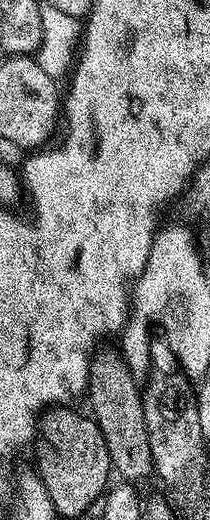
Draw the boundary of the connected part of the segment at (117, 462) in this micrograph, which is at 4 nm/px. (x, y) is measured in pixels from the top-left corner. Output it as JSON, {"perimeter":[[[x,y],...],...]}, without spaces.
{"perimeter":[[[97,350],[90,360],[90,387],[96,390],[92,399],[104,407],[95,416],[96,424],[108,436],[108,452],[112,458],[115,474],[124,481],[144,479],[153,474],[150,445],[147,441],[146,425],[143,423],[143,401],[141,388],[136,388],[137,376],[132,374],[119,350]]]}

